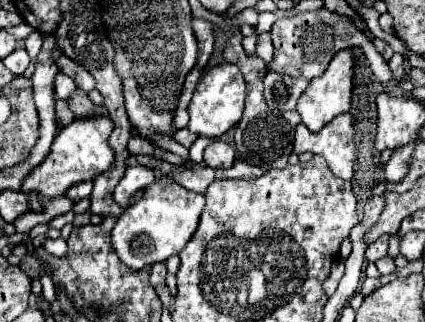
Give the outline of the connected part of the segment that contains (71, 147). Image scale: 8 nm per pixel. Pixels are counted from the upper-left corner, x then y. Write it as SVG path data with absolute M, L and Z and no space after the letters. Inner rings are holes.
M98 116L98 118L76 118L68 126L64 126L58 134L56 140L52 142L50 154L46 160L36 166L20 186L20 192L30 194L30 192L40 192L44 196L60 196L64 194L72 184L84 182L84 180L94 180L100 172L106 172L110 164L114 162L114 150L108 144L108 138L114 130L114 122L108 116Z

